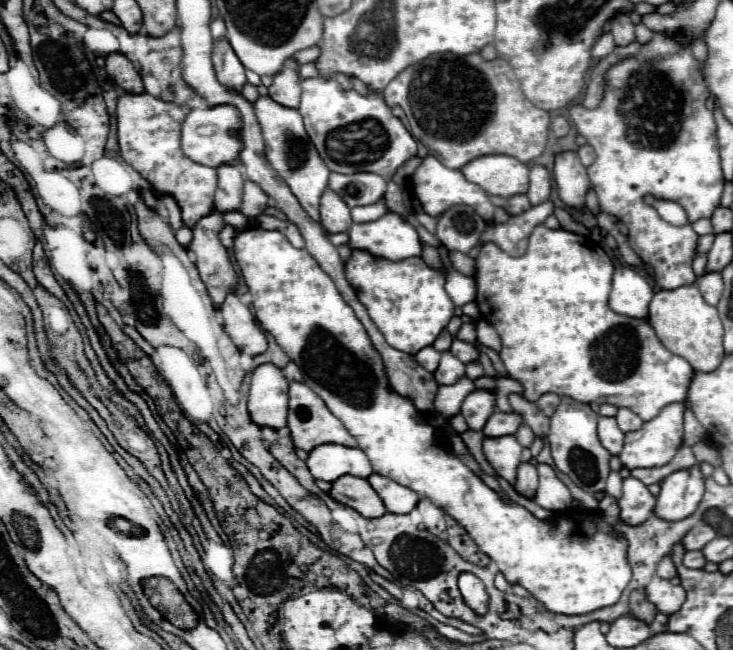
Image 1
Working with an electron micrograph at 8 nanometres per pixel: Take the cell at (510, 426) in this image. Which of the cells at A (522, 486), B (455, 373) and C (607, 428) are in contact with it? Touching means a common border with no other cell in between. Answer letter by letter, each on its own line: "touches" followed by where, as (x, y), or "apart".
A: apart
B: apart
C: apart

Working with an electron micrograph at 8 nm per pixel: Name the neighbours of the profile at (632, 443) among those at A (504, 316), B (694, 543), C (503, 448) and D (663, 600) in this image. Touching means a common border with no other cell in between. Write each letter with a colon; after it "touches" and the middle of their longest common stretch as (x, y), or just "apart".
A: touches (662, 409)
B: apart
C: apart
D: apart

